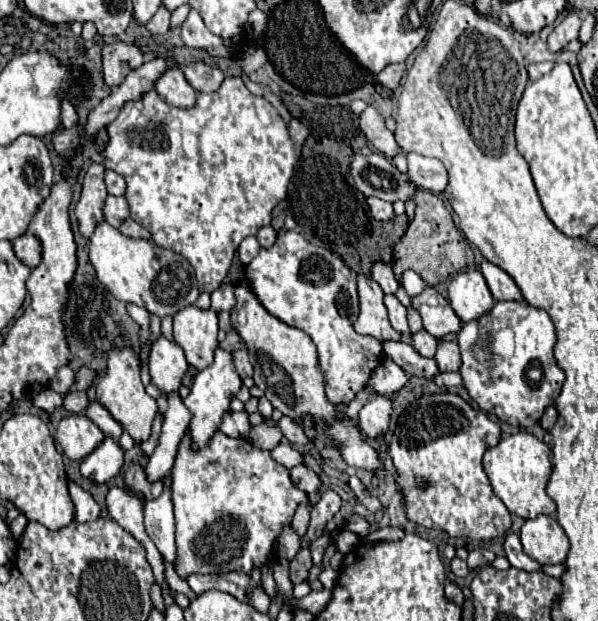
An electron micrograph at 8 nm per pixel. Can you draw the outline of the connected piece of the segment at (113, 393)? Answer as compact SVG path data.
M131 343L123 347L113 347L107 351L107 369L105 375L97 379L97 401L109 409L109 413L123 425L123 429L135 441L147 441L151 435L151 425L157 413L157 403L147 395L139 379L139 357Z

